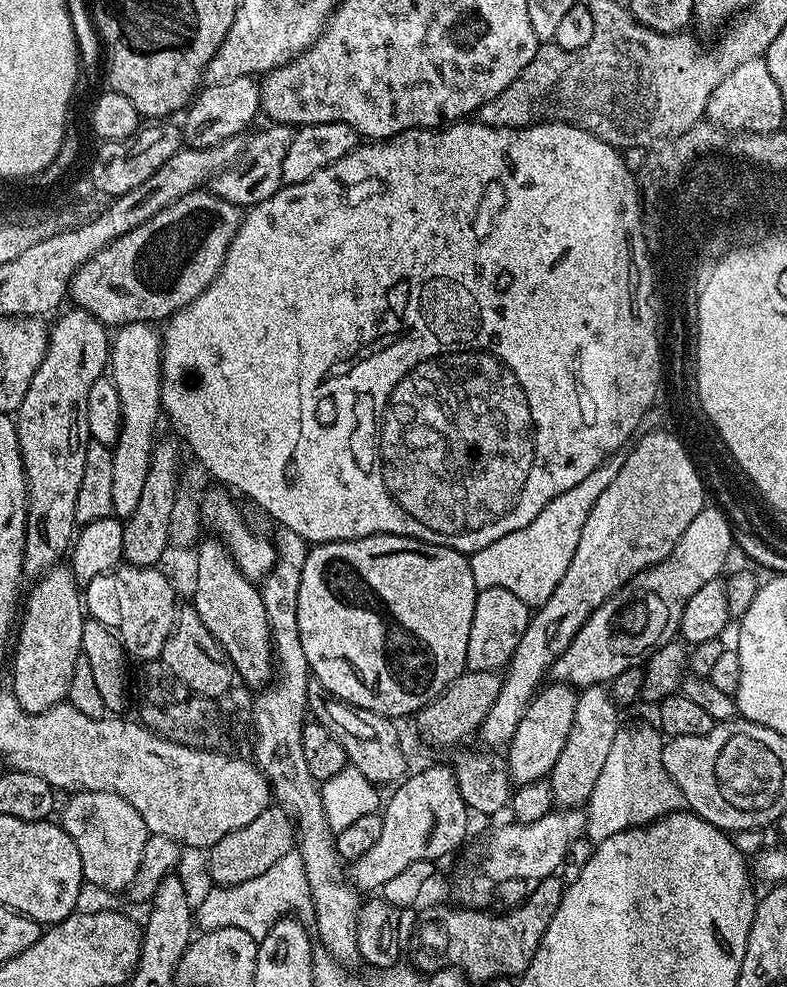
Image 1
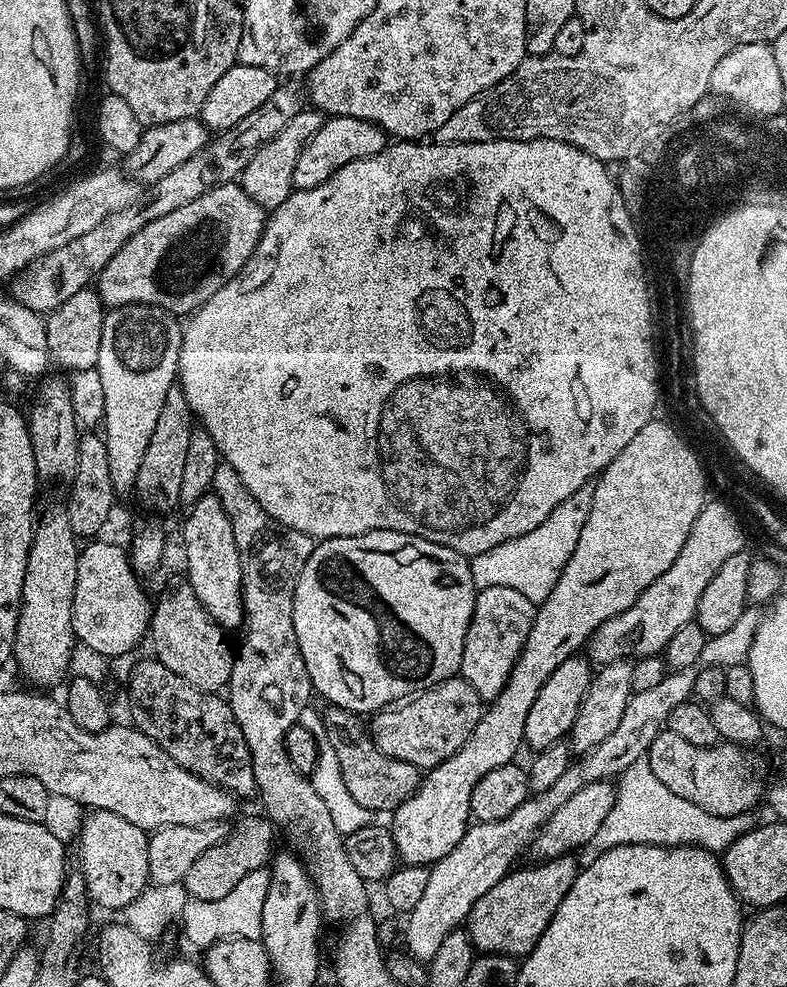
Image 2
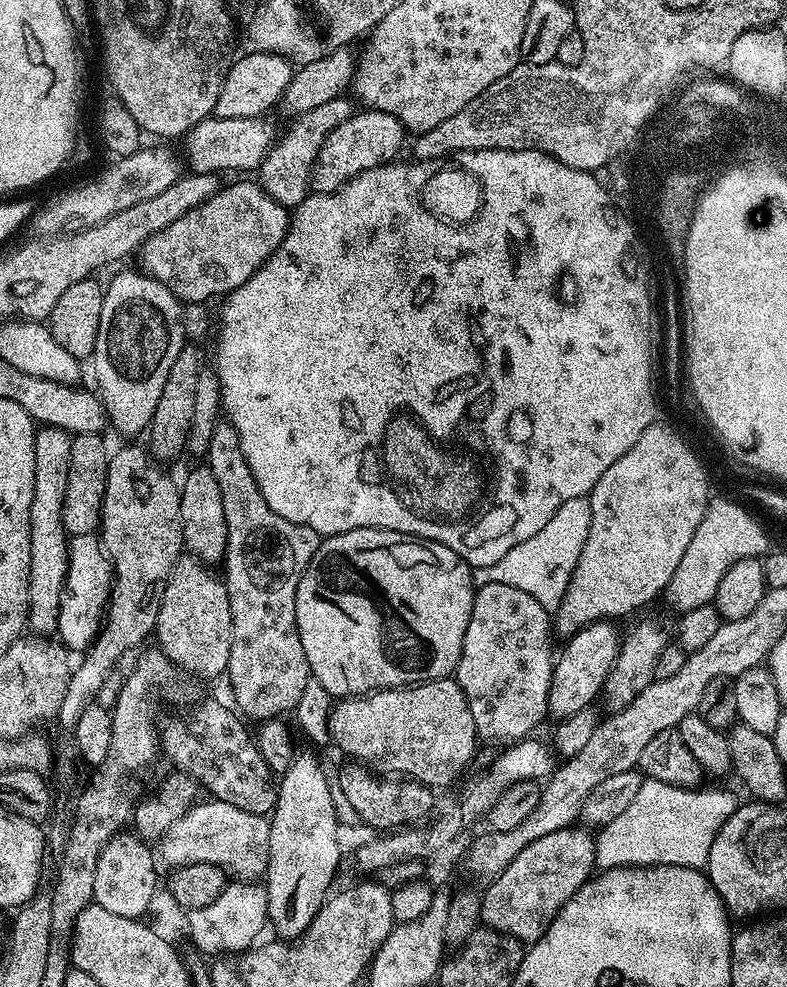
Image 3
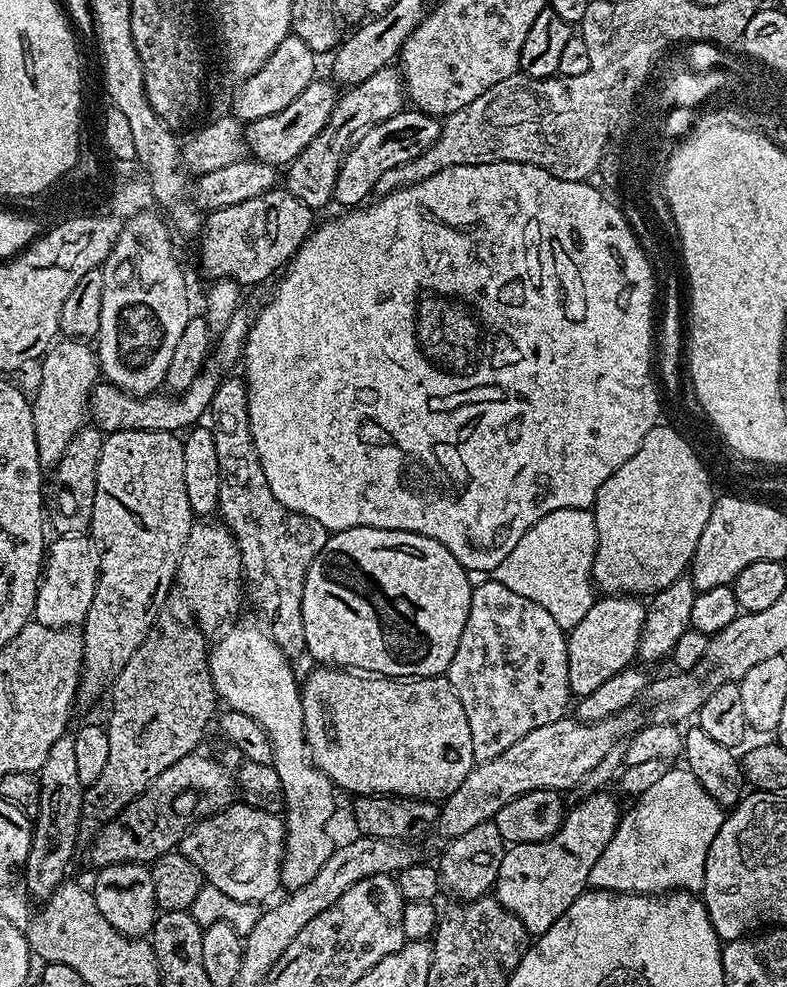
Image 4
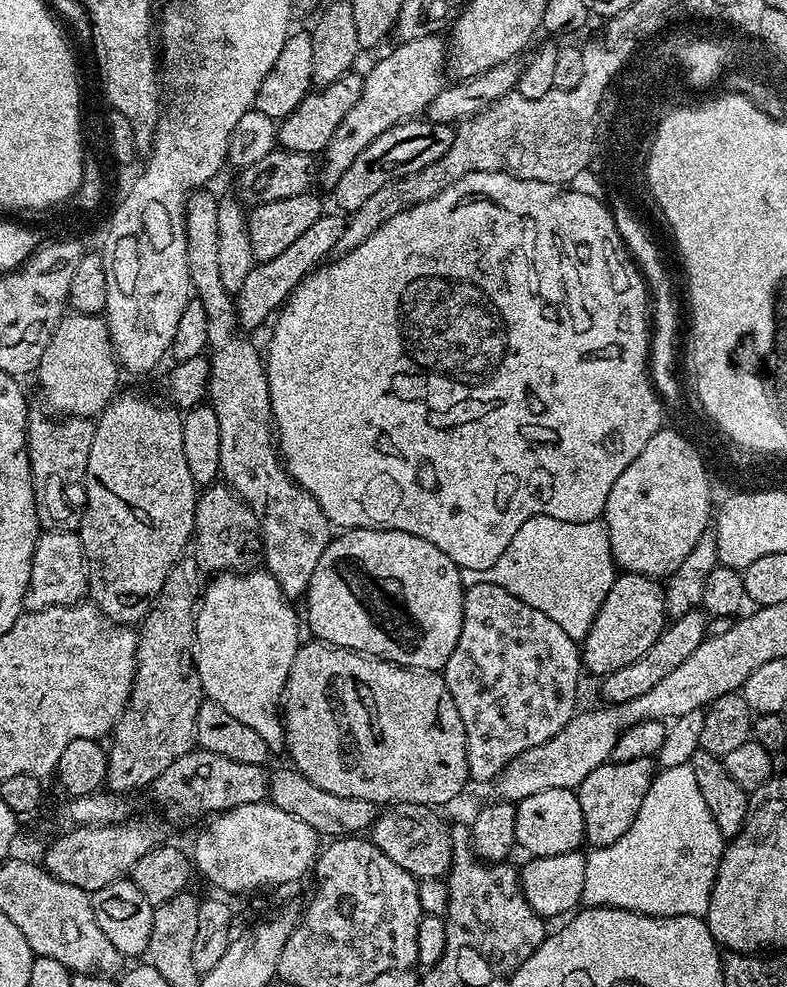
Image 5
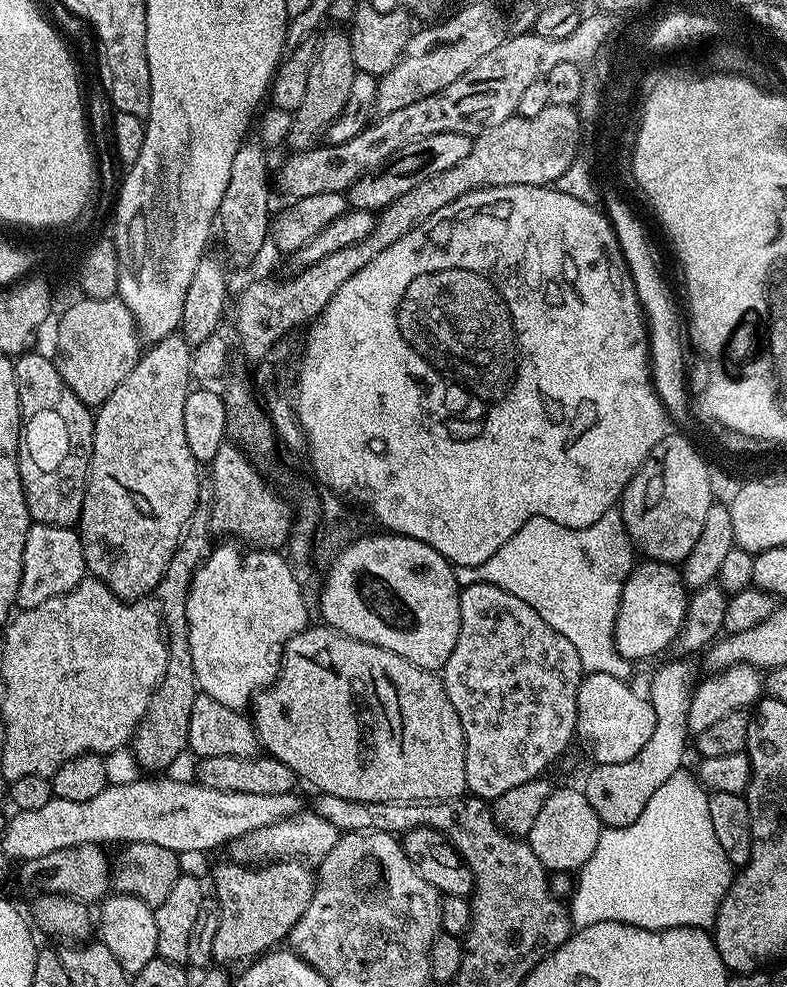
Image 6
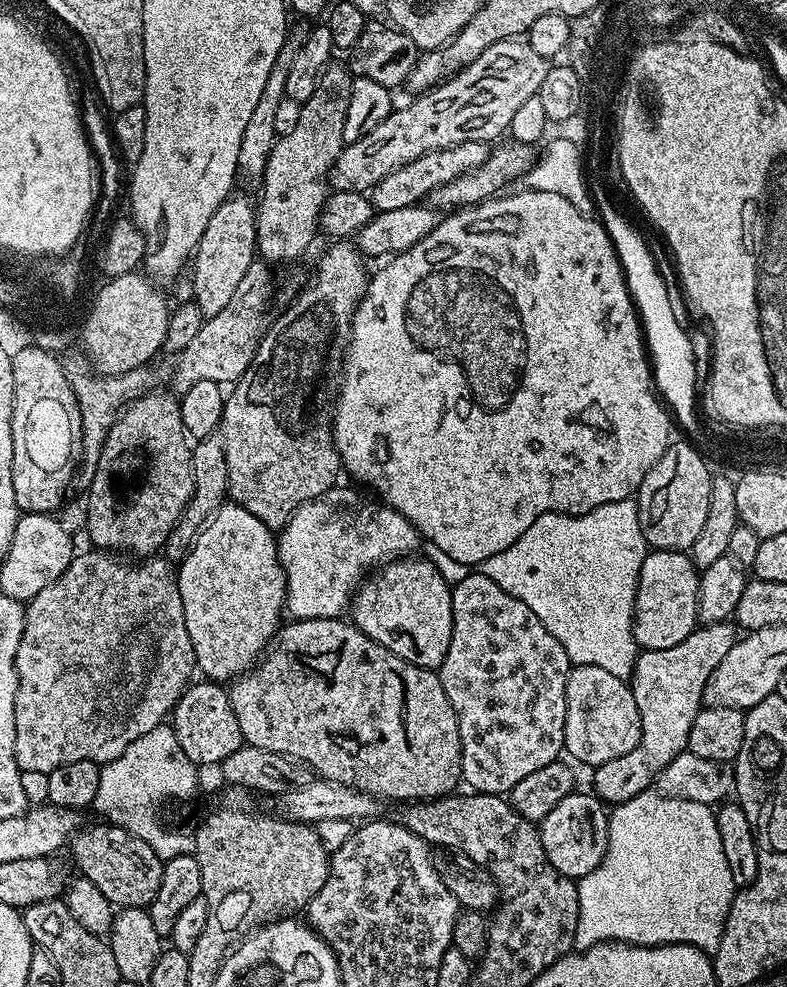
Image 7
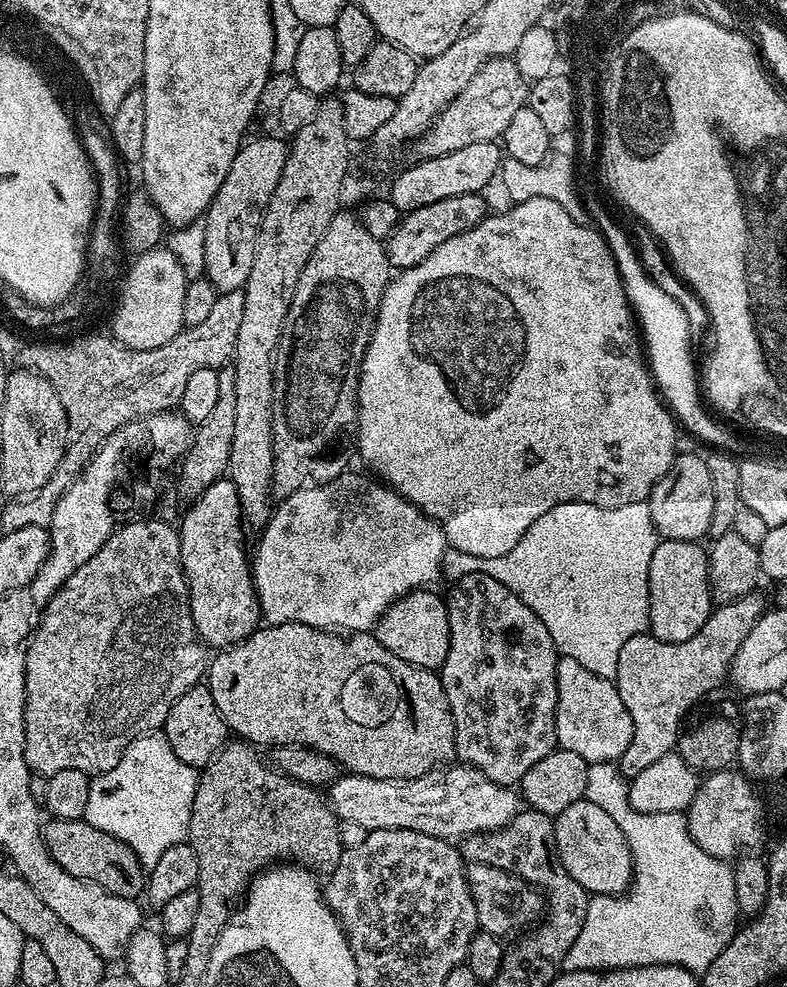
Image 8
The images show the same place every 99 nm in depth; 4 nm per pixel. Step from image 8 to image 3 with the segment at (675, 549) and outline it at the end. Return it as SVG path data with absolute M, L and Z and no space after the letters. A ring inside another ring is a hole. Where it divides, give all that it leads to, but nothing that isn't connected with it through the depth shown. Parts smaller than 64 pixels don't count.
M596 620L584 628L579 628L573 636L563 641L564 649L559 649L552 665L552 677L550 678L550 694L548 695L548 716L553 721L564 720L570 714L576 714L583 708L591 708L597 703L598 697L603 693L604 683L614 666L614 658L618 658L620 641L622 639L621 629L616 629L615 623L607 620Z

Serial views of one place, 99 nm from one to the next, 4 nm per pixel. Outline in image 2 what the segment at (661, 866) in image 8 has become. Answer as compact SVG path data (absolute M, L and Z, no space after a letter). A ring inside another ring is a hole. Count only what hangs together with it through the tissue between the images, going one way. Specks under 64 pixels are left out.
M647 759L636 760L625 772L620 773L616 784L614 808L610 810L610 814L606 814L606 819L602 821L602 827L596 831L594 838L590 838L590 842L584 844L582 855L585 861L590 861L606 854L606 850L623 844L664 844L667 848L674 848L678 844L695 844L707 852L720 854L739 836L754 827L752 818L746 812L737 816L710 814L702 810L702 806L694 806L694 802L686 802L686 798L678 798L678 794L673 794L666 786L662 786L662 782L654 778L654 770L650 770Z

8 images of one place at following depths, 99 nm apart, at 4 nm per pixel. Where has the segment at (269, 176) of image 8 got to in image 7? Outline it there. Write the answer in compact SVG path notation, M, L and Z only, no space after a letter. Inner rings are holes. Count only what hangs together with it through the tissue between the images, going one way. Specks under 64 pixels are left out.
M233 194L222 202L222 206L218 206L218 210L214 210L214 218L210 218L206 234L202 234L190 260L194 303L203 316L207 318L218 314L230 303L230 298L234 298L234 290L238 290L238 282L246 278L246 270L250 270L254 263L255 252L256 210L253 201Z

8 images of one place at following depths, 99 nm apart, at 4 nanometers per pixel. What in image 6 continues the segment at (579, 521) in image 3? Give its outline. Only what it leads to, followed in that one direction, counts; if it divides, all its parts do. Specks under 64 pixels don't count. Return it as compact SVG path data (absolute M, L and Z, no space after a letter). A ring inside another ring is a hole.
M619 510L602 514L602 518L598 518L598 522L594 522L594 526L586 526L585 528L558 526L558 522L550 522L550 518L535 516L526 522L526 526L522 526L522 530L518 530L518 534L514 534L514 538L510 538L510 542L506 542L506 546L502 546L502 550L498 550L498 554L493 554L492 557L486 558L486 562L482 562L478 566L454 567L454 578L461 588L471 584L489 584L490 586L498 586L502 590L506 590L506 594L514 594L514 598L522 598L522 602L526 602L526 606L530 606L530 610L534 610L538 614L538 618L542 618L542 622L546 622L546 626L558 630L558 634L562 634L562 638L568 639L574 645L574 650L578 650L581 669L585 673L610 674L610 678L628 680L631 677L630 674L634 664L633 661L622 658L622 654L618 654L618 650L614 646L614 622L618 616L618 602L622 598L622 586L634 567L632 552L634 556L634 545L628 538L628 531Z

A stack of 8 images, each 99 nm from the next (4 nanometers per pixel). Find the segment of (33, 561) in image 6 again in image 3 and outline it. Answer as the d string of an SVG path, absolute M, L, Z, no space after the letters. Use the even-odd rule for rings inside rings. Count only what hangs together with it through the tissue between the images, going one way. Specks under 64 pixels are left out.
M78 534L68 542L68 569L62 590L62 602L58 606L58 622L55 635L59 643L69 650L87 650L96 635L108 607L108 596L112 593L112 562L96 534Z

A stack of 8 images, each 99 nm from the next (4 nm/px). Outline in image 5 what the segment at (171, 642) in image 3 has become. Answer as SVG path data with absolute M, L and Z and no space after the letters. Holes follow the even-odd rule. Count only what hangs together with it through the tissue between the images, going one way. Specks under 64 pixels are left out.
M223 482L205 487L196 501L196 530L194 533L195 555L205 569L213 568L219 574L229 570L244 570L249 567L244 556L261 551L262 537L256 523L256 516L248 505Z

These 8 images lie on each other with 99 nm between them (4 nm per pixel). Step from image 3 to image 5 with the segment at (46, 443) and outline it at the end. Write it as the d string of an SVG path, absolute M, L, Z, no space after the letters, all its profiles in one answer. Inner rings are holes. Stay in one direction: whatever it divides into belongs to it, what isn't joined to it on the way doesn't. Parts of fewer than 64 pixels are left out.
M65 315L42 354L39 372L40 388L53 413L64 418L99 417L117 395L116 383L122 377L122 369L112 351L105 317Z

